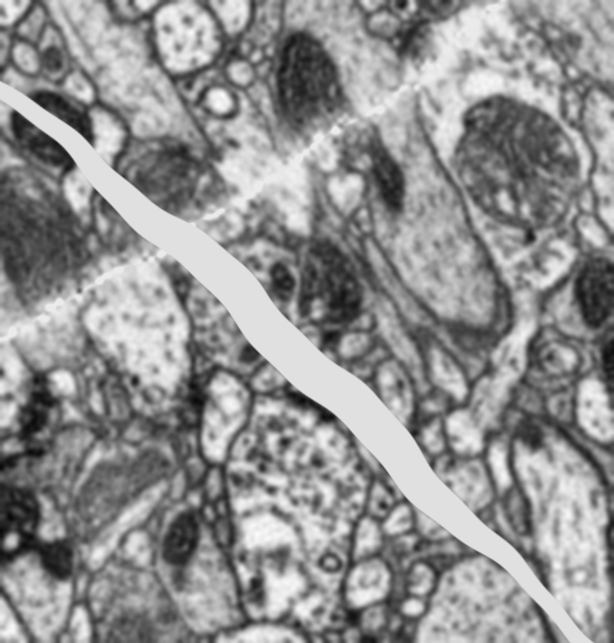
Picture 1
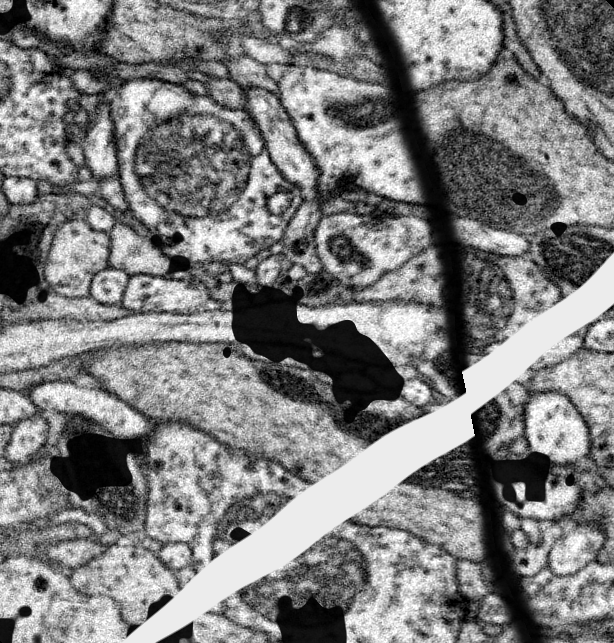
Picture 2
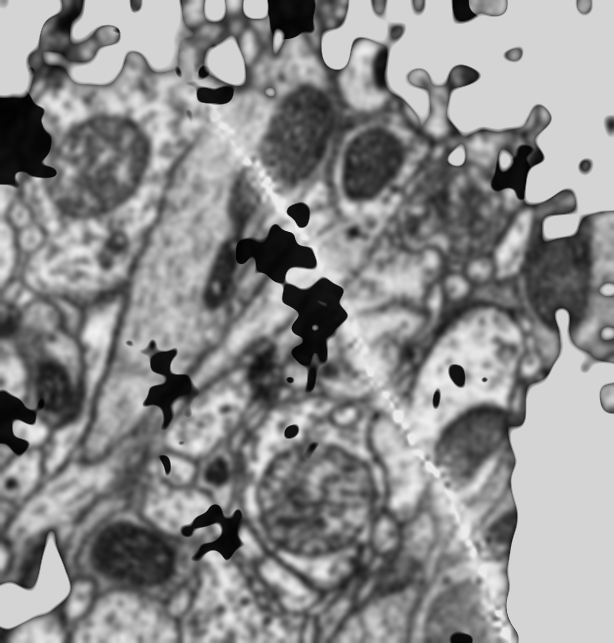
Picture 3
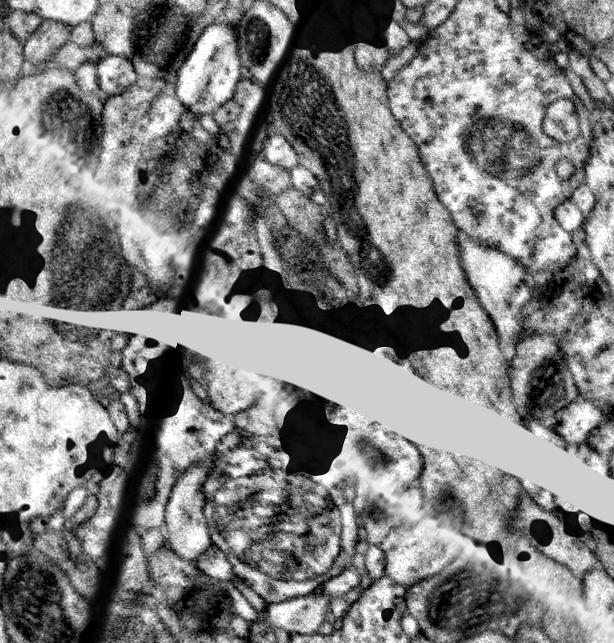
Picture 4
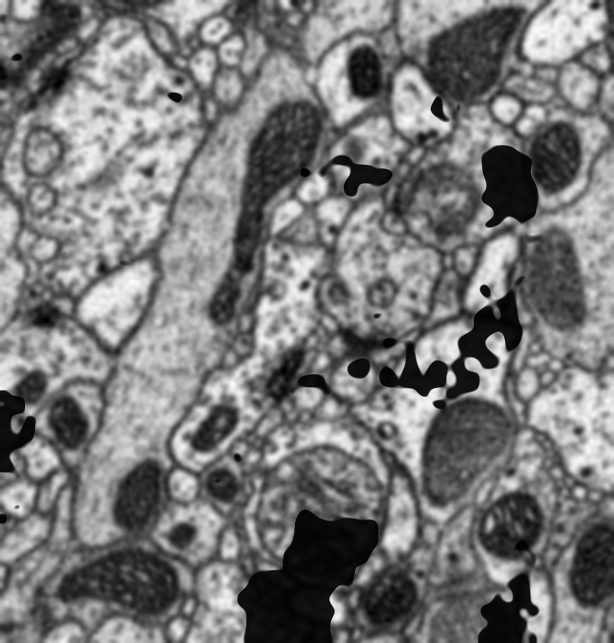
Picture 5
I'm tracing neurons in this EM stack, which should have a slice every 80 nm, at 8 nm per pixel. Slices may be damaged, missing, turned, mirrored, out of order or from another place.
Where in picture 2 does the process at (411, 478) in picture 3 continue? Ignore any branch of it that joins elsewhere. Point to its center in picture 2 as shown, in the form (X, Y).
(287, 152)

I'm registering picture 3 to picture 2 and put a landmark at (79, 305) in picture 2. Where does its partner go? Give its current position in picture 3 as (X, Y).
(144, 472)

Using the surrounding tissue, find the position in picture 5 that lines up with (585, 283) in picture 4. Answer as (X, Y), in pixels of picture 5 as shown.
(24, 315)

